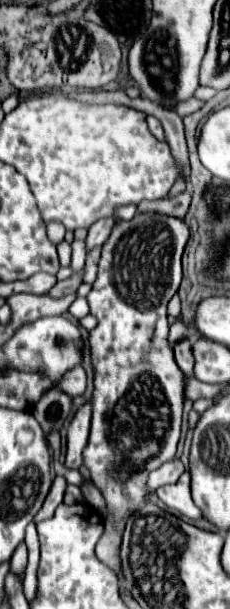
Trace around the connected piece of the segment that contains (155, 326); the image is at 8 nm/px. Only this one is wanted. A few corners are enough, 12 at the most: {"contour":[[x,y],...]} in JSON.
{"contour":[[182,219],[114,225],[86,295],[84,467],[120,573],[146,475],[174,459],[186,375],[166,305]]}

